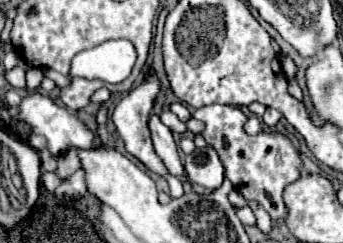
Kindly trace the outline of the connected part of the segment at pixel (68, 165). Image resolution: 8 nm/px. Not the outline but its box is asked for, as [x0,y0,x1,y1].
[54,152,80,180]

